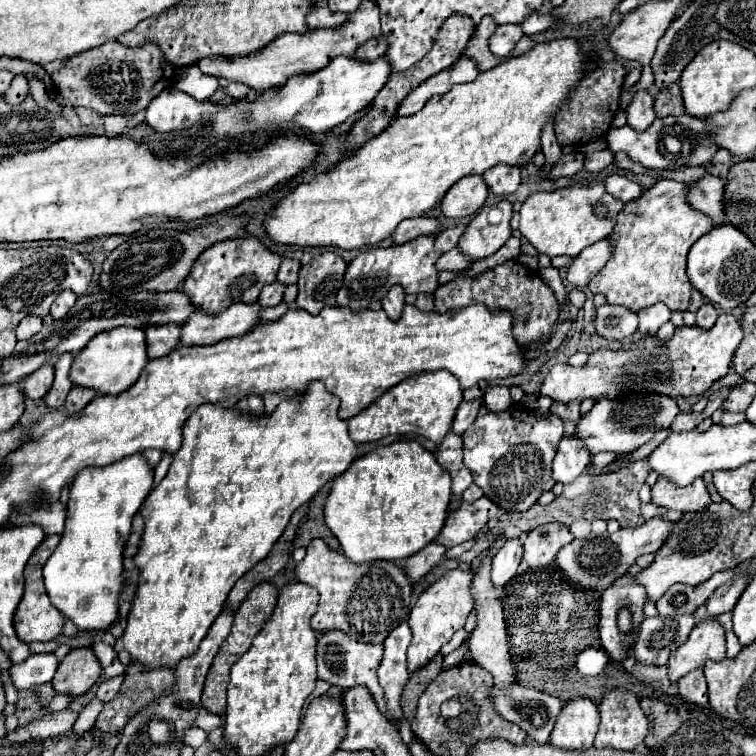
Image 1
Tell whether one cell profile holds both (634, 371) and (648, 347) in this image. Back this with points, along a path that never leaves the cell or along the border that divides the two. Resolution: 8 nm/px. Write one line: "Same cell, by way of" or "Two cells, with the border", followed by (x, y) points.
Same cell, by way of (643, 361)

